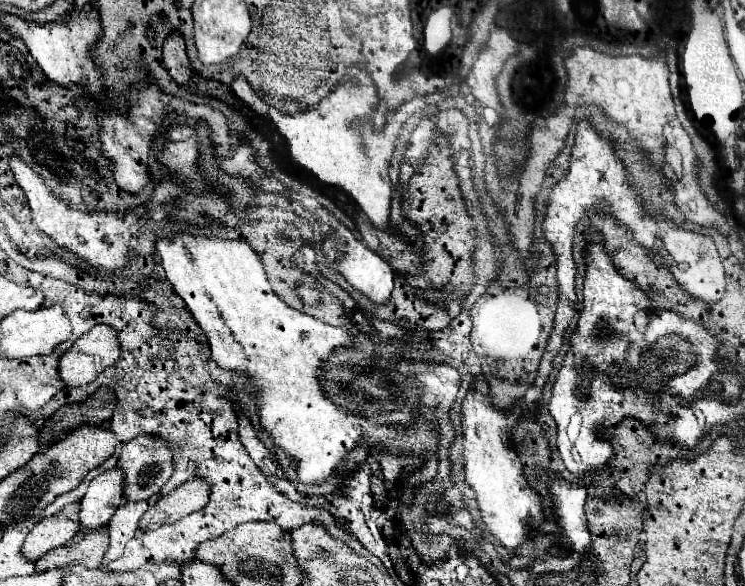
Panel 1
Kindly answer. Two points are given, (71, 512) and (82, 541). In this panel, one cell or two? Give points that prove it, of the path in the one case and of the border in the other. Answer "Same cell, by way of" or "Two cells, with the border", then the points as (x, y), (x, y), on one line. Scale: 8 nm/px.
Two cells, with the border (34, 563), (37, 563), (37, 560), (47, 554), (47, 552), (60, 548), (67, 544), (67, 542), (70, 542), (80, 529)

